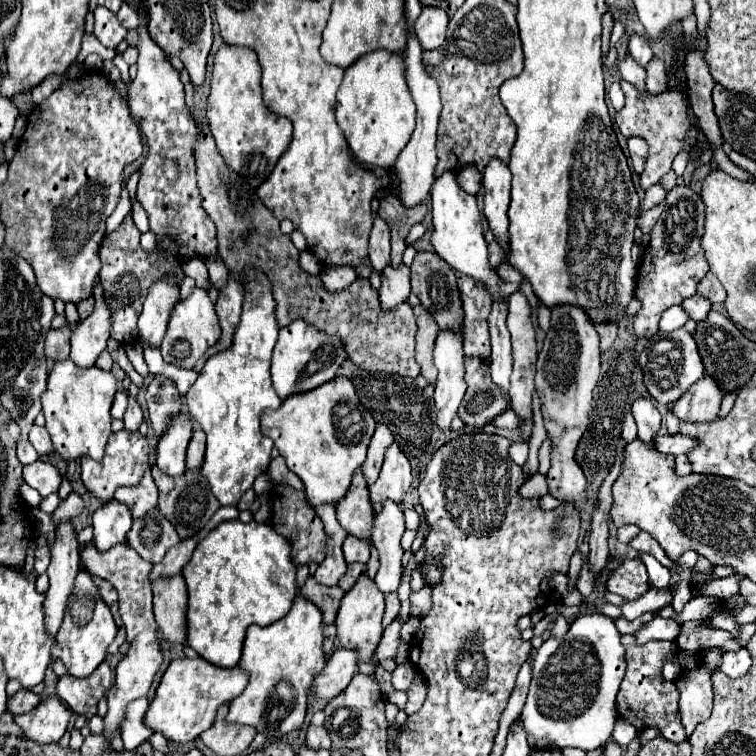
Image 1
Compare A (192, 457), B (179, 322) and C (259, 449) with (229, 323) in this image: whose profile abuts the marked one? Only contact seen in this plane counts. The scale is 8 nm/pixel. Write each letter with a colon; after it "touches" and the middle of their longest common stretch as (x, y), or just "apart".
A: apart
B: touches (219, 337)
C: touches (233, 334)

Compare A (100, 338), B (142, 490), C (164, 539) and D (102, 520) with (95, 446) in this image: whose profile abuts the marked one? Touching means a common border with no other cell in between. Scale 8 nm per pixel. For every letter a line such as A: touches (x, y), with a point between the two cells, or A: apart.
A: touches (77, 367)
B: apart
C: apart
D: apart

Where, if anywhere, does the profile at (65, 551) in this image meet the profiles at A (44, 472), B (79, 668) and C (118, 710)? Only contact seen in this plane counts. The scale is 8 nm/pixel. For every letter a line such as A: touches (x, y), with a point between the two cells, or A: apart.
A: apart
B: touches (68, 604)
C: touches (79, 555)

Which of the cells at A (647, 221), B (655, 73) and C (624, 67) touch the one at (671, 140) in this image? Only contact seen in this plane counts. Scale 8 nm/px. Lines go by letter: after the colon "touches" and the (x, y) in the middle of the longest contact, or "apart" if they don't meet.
A: apart
B: touches (659, 93)
C: touches (635, 87)

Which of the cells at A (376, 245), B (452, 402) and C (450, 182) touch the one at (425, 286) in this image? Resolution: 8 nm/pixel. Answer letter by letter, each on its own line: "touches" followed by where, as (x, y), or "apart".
A: apart
B: touches (451, 331)
C: touches (444, 260)

